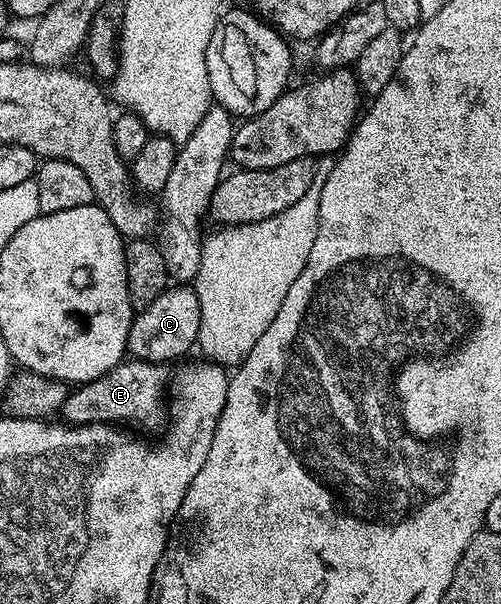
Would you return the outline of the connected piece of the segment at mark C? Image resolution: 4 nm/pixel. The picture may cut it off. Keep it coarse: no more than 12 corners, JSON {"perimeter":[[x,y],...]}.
{"perimeter":[[167,286],[135,311],[127,353],[153,364],[197,345],[200,302]]}

